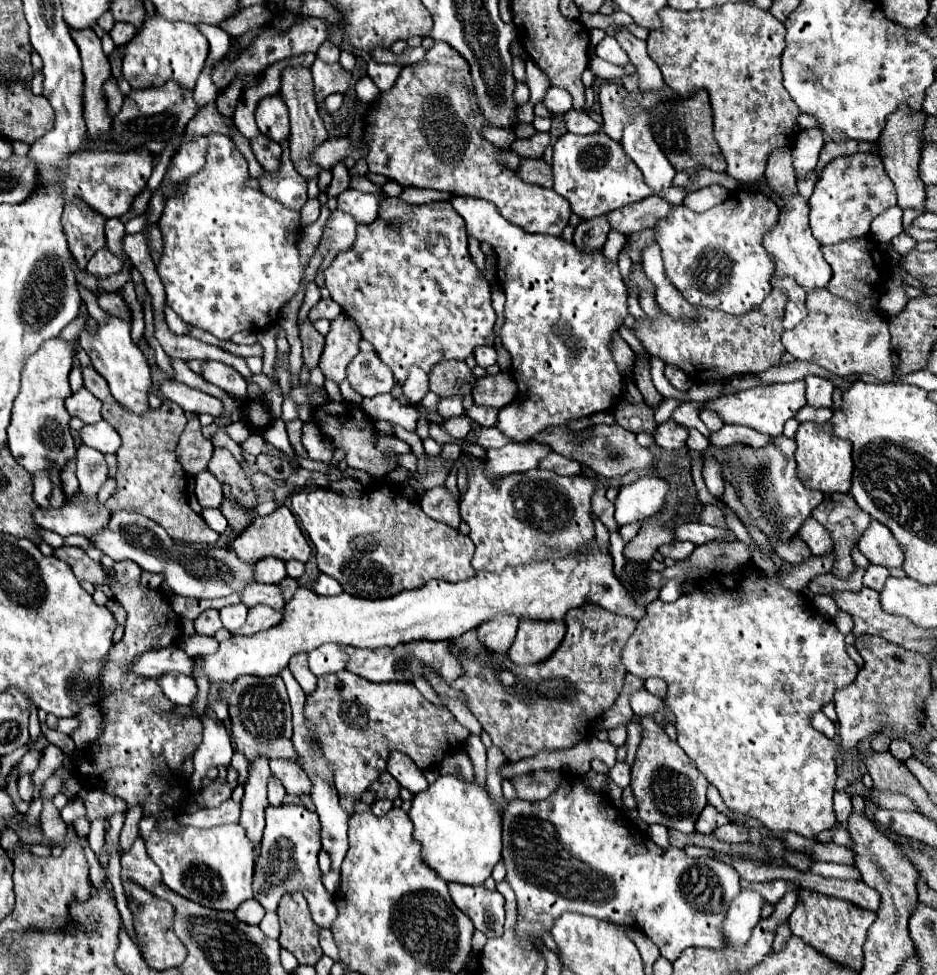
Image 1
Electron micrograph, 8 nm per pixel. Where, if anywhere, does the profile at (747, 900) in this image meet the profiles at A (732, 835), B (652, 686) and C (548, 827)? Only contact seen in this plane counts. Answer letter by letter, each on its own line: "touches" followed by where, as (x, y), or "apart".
A: apart
B: apart
C: touches (726, 917)

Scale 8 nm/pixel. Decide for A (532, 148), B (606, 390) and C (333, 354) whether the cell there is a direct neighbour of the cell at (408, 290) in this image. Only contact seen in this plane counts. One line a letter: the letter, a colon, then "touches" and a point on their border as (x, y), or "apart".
A: apart
B: touches (460, 216)
C: touches (355, 321)

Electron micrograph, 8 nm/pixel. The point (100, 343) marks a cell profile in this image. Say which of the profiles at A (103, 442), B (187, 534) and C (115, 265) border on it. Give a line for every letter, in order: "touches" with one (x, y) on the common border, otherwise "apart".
A: apart
B: touches (113, 396)
C: apart

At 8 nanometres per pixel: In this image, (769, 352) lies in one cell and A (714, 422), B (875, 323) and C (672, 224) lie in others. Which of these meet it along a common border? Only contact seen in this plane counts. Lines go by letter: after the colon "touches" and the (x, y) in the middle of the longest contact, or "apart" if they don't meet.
A: apart
B: touches (782, 341)
C: touches (732, 313)

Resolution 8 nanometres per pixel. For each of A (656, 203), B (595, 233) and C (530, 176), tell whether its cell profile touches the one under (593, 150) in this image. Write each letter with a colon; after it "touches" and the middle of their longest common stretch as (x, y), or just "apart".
A: touches (628, 205)
B: touches (594, 217)
C: touches (552, 176)

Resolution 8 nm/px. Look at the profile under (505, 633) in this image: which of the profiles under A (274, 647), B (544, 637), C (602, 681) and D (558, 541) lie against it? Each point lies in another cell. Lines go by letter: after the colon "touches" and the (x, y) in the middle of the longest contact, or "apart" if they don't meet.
A: touches (499, 613)
B: touches (514, 637)
C: touches (485, 646)
D: apart

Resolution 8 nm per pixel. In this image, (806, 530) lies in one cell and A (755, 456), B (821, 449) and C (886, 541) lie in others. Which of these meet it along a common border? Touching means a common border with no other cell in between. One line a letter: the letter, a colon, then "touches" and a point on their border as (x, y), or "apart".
A: touches (803, 523)
B: apart
C: apart

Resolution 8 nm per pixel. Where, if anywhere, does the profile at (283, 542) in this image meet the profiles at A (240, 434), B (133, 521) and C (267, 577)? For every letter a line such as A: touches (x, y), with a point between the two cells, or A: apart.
A: apart
B: touches (240, 558)
C: touches (269, 557)

